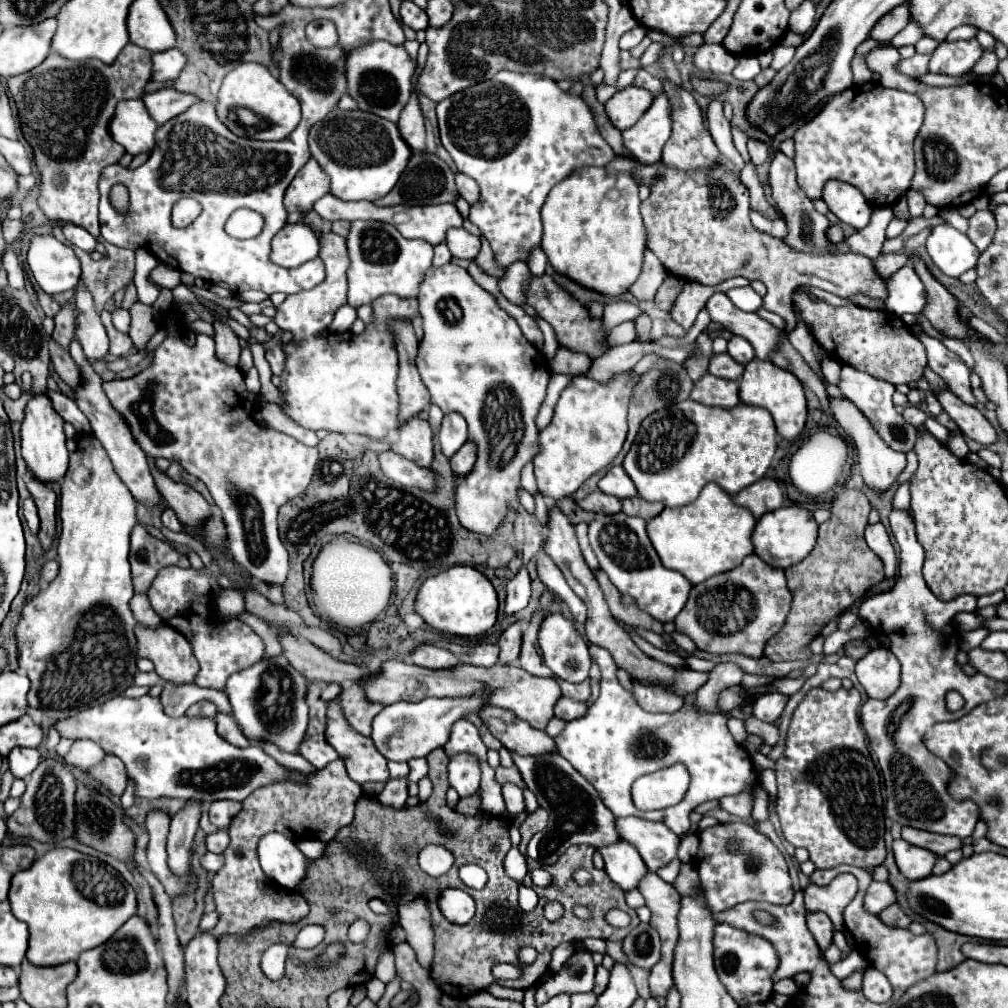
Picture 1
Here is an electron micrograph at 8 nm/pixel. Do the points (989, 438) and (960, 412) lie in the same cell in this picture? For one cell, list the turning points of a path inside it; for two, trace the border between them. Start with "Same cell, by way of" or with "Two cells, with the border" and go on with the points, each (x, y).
Same cell, by way of (975, 423)

